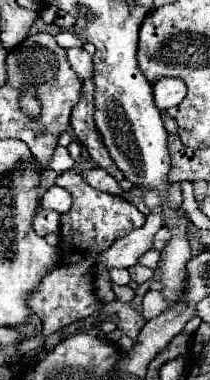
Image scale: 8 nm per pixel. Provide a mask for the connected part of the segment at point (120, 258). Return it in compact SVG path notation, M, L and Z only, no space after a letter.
M159 213L147 215L147 223L143 227L117 239L109 251L99 255L97 269L99 267L107 267L107 269L135 267L143 257L143 253L147 253L153 247L153 237L161 227L163 227L163 217L159 217Z

